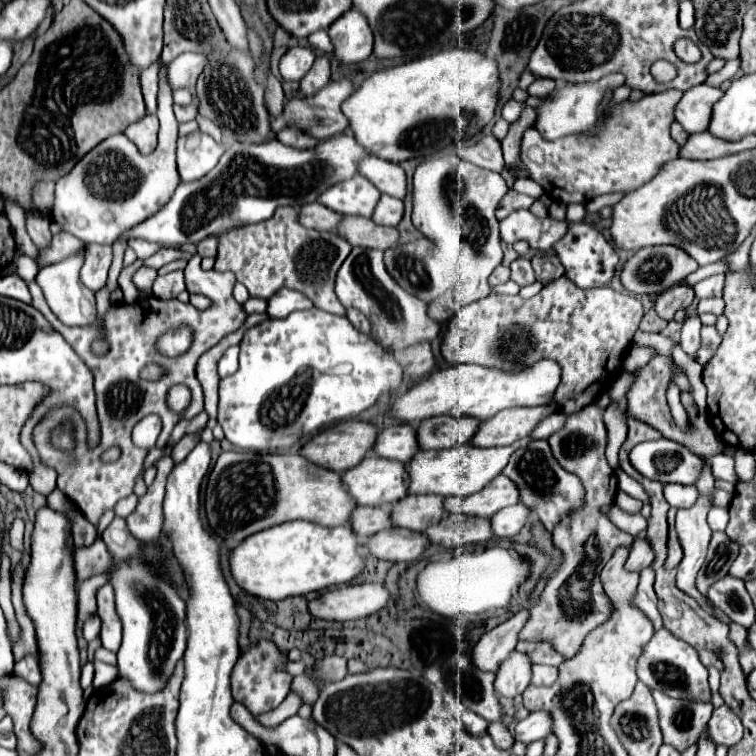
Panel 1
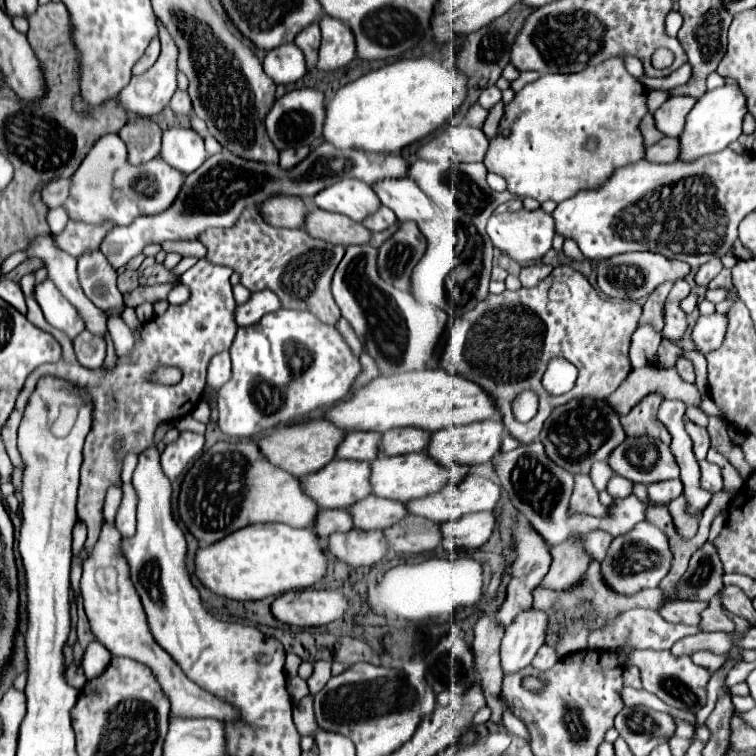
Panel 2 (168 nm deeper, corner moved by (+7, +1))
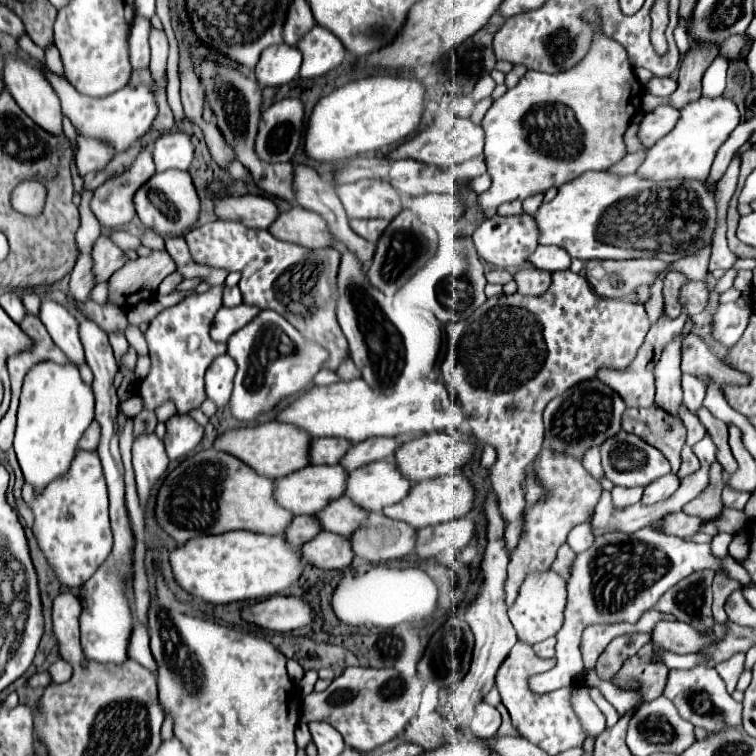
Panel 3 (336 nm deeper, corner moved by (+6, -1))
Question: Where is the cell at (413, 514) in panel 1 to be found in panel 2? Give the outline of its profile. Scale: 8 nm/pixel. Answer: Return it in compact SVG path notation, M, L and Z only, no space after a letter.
M366 496L364 500L360 500L360 504L348 508L348 512L352 514L354 528L386 530L408 516L408 506L404 502L390 500L390 498Z

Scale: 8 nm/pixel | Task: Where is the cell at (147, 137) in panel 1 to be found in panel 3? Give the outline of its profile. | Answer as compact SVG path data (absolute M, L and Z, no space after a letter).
M145 148L127 172L99 186L91 200L91 210L101 226L115 228L135 216L133 196L155 174L151 150Z

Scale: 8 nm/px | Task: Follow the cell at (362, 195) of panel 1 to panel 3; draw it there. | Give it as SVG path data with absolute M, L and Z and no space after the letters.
M357 180L353 184L341 184L337 190L337 196L341 204L345 206L345 212L349 218L383 218L393 220L401 212L401 200L397 190L383 180Z

